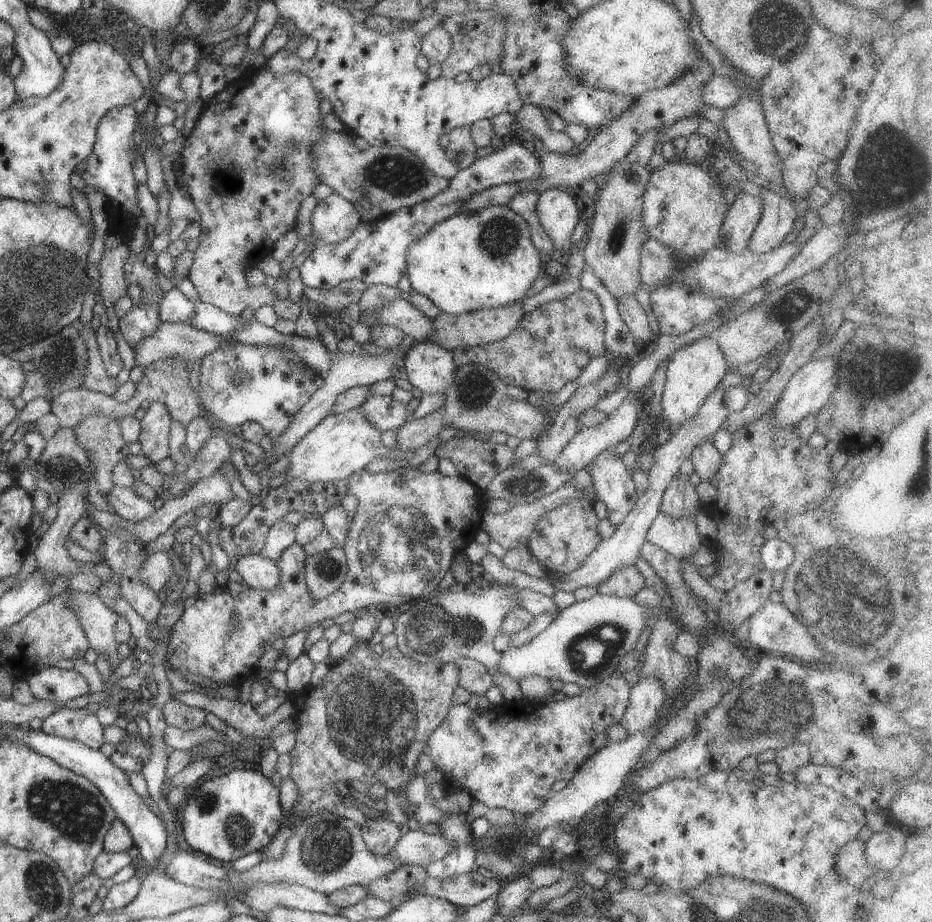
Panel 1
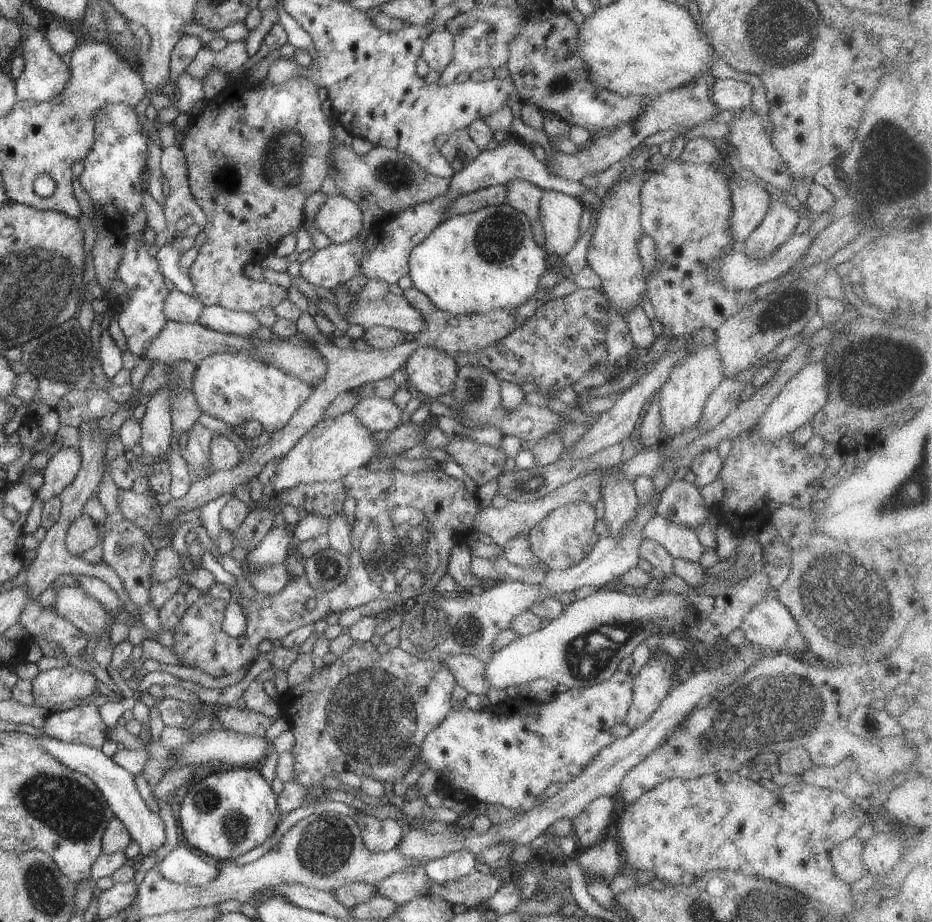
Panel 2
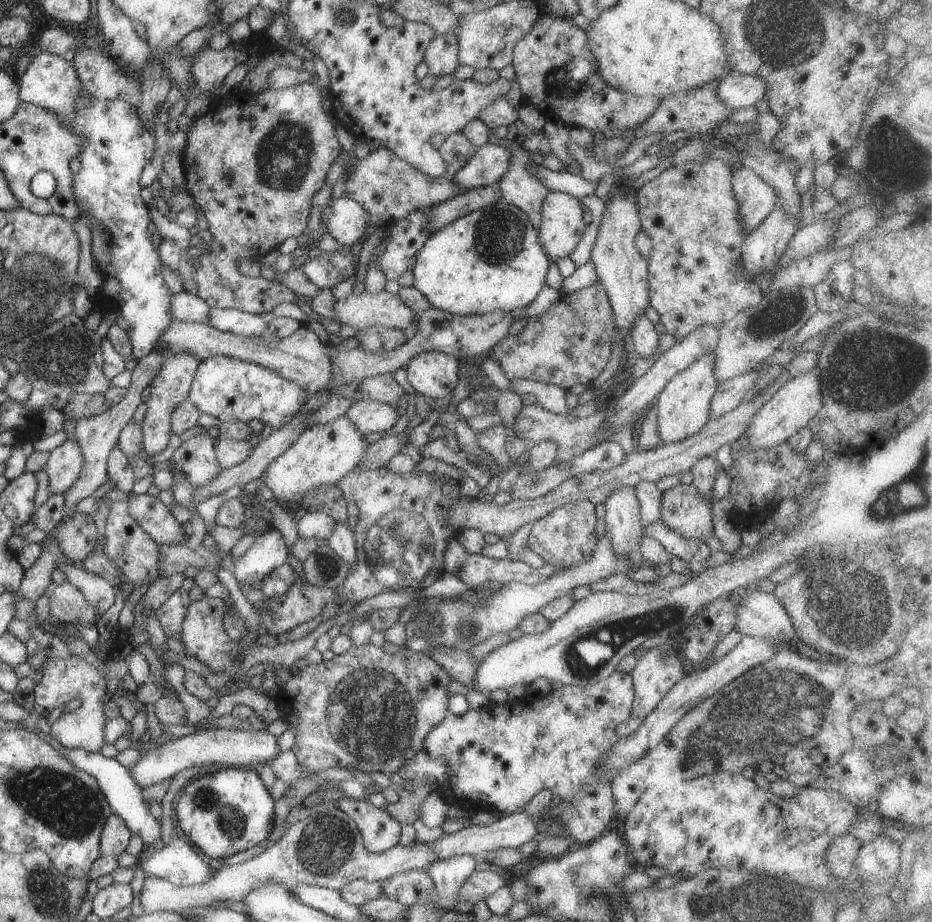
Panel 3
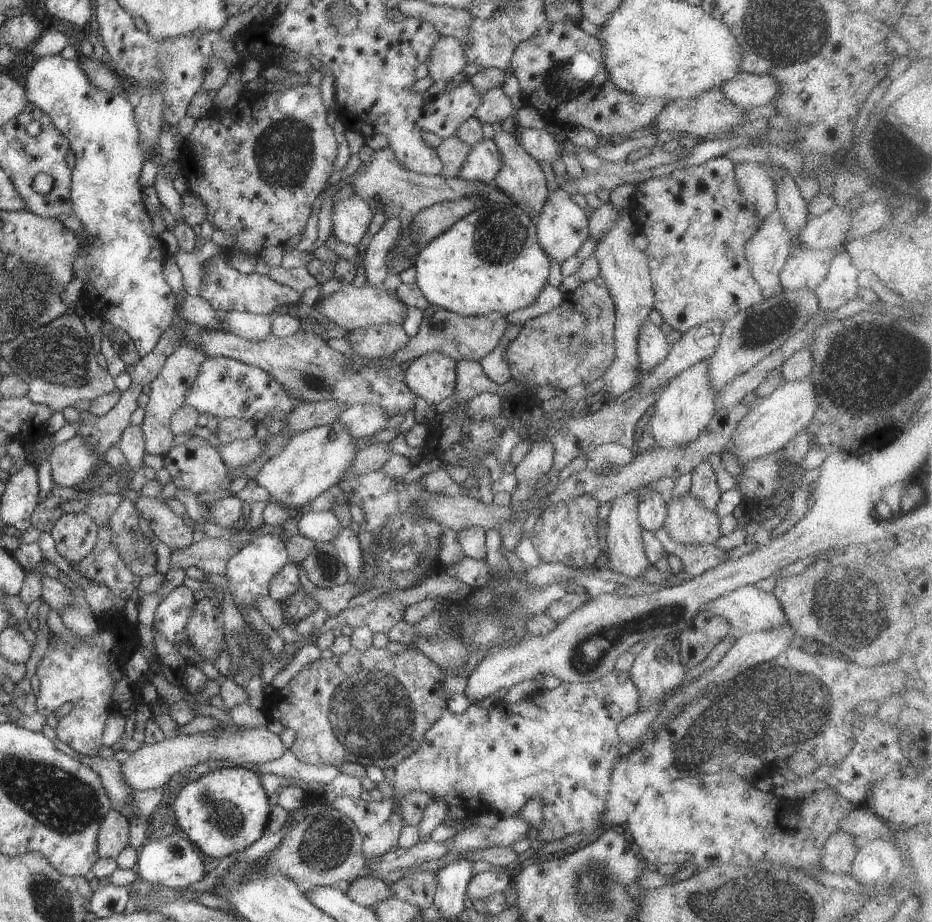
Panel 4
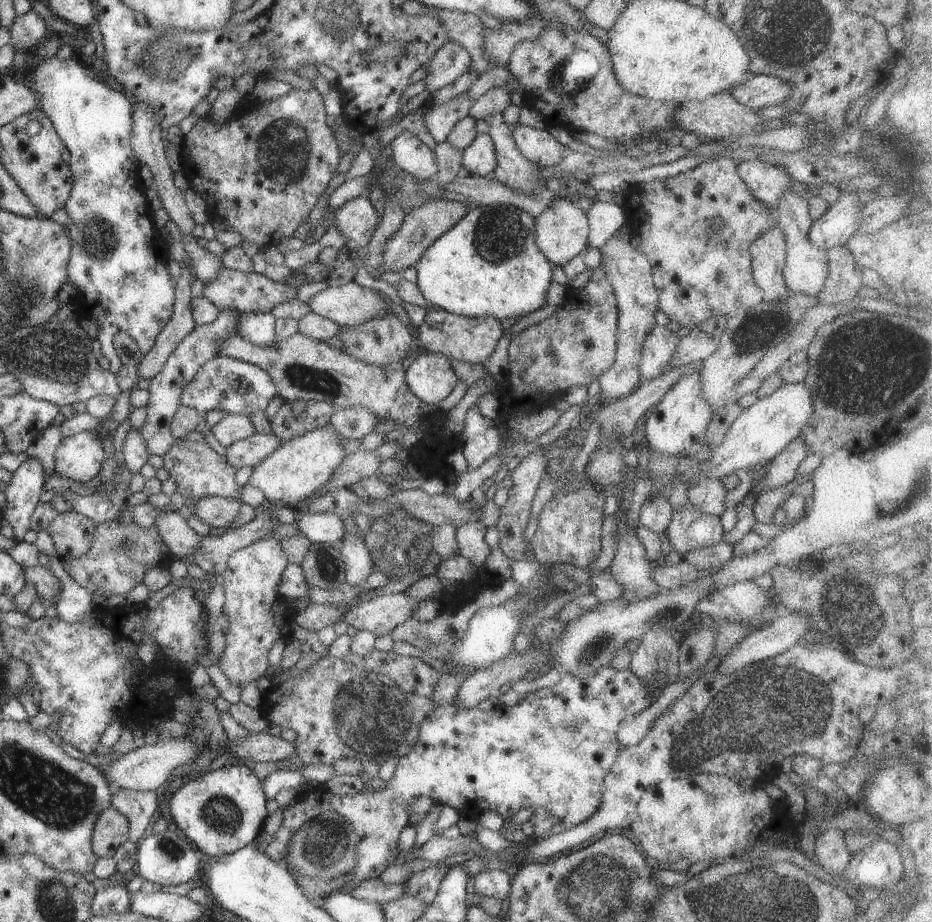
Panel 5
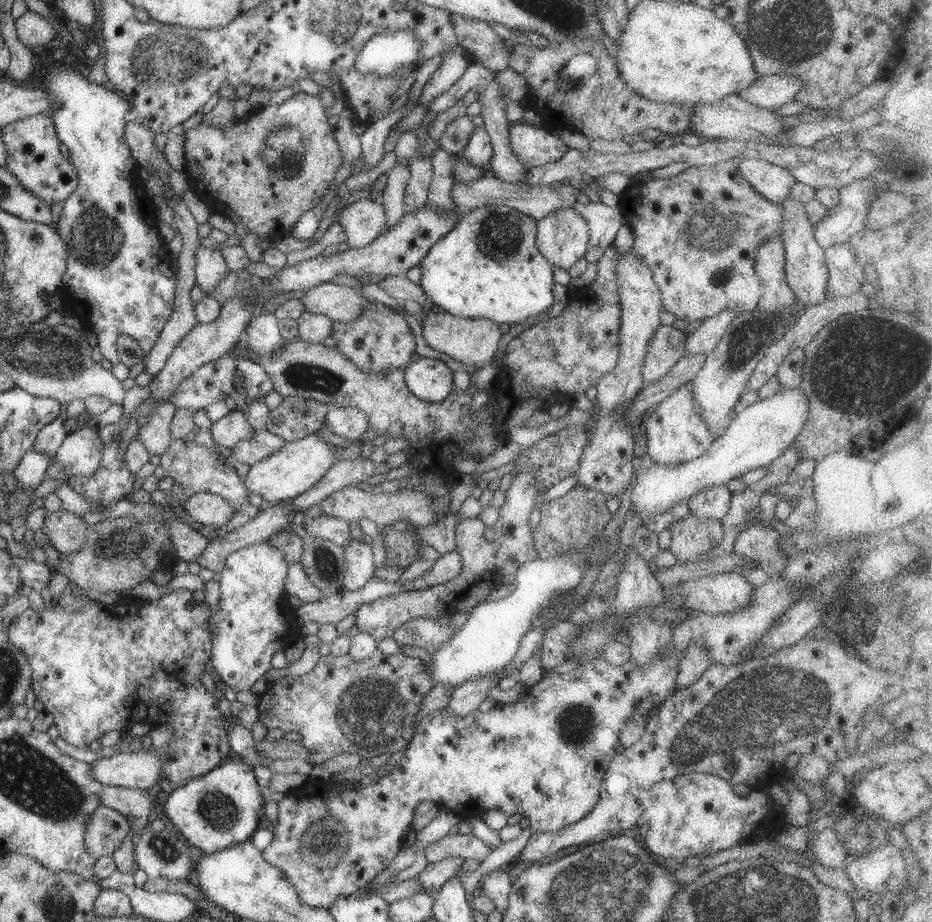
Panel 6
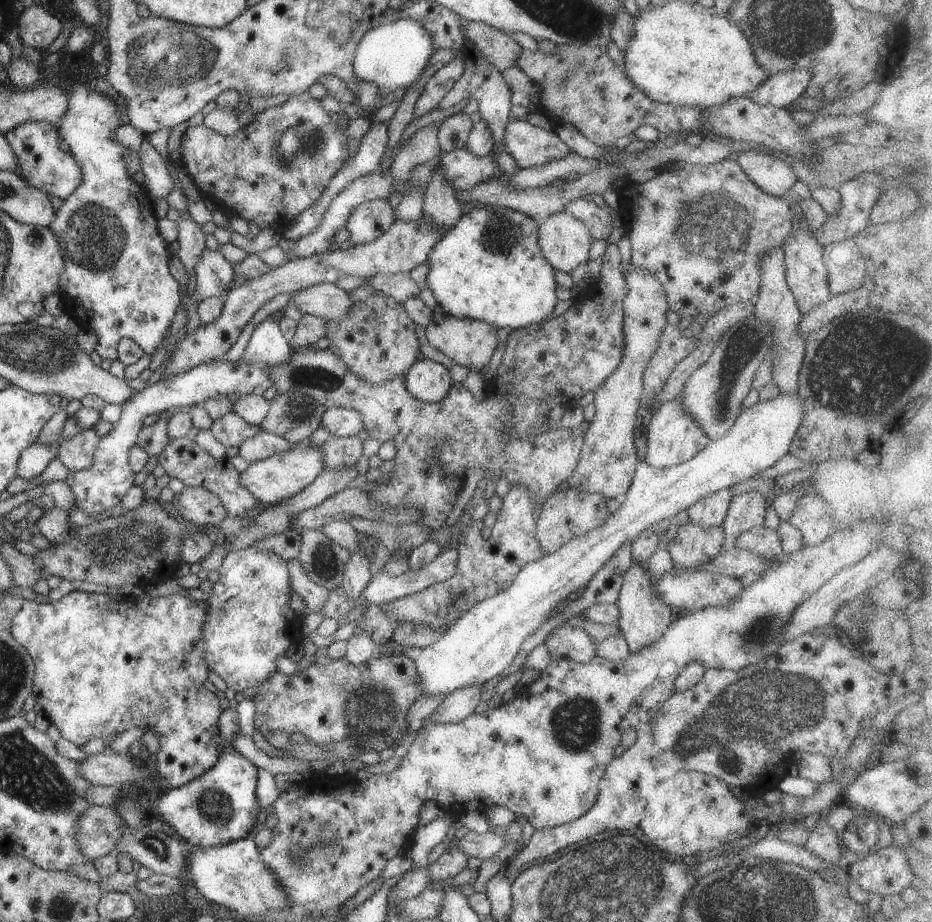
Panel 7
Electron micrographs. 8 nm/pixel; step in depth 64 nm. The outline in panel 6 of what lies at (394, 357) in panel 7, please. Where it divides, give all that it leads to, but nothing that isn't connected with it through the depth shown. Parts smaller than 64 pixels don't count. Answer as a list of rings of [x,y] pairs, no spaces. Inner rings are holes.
[[[376,301],[370,302],[361,315],[349,323],[334,322],[331,335],[336,339],[336,347],[358,368],[373,373],[383,373],[393,368],[407,366],[416,358],[416,341],[406,319],[397,310]]]

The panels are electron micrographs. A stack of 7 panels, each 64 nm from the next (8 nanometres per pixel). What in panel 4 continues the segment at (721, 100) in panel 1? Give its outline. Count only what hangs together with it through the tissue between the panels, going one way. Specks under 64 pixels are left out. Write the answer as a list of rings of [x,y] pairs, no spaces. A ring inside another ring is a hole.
[[[738,71],[736,76],[719,87],[729,101],[744,110],[771,103],[780,90],[779,84],[770,75],[757,75],[746,71]]]

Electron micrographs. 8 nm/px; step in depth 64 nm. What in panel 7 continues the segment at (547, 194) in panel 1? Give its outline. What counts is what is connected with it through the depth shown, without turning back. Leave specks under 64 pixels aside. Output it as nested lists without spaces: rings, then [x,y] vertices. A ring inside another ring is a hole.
[[[560,211],[550,215],[539,225],[539,245],[546,260],[555,268],[571,273],[579,264],[588,262],[592,244],[590,231],[580,219],[569,212]]]

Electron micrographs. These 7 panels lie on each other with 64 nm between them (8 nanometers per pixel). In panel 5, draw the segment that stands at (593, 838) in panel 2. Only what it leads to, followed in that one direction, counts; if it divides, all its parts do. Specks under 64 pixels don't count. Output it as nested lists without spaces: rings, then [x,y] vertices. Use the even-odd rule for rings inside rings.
[[[612,666],[602,667],[597,674],[579,679],[564,673],[560,681],[549,688],[534,691],[534,706],[524,700],[518,706],[502,705],[500,710],[495,706],[483,711],[478,707],[458,709],[454,705],[436,707],[422,723],[416,746],[397,763],[396,772],[387,781],[386,788],[374,791],[364,788],[355,795],[338,796],[327,788],[314,788],[300,792],[295,804],[283,810],[283,821],[279,830],[273,835],[274,839],[266,848],[264,854],[282,863],[287,855],[290,837],[309,818],[322,814],[324,811],[334,811],[341,814],[352,823],[353,829],[359,836],[357,844],[357,859],[359,863],[346,874],[335,879],[323,881],[294,873],[287,867],[290,874],[301,886],[304,896],[311,901],[323,899],[327,894],[340,891],[348,892],[355,889],[364,879],[375,879],[397,858],[399,836],[402,829],[409,824],[407,808],[419,796],[428,797],[437,805],[450,805],[461,816],[476,818],[486,810],[496,811],[505,819],[512,818],[522,808],[534,810],[530,819],[536,830],[535,838],[560,834],[583,823],[597,811],[603,797],[604,781],[611,766],[616,762],[621,745],[618,740],[618,727],[627,716],[642,712],[656,698],[660,690],[666,688],[667,675],[657,673],[652,679],[643,681],[629,668],[619,671]]]

